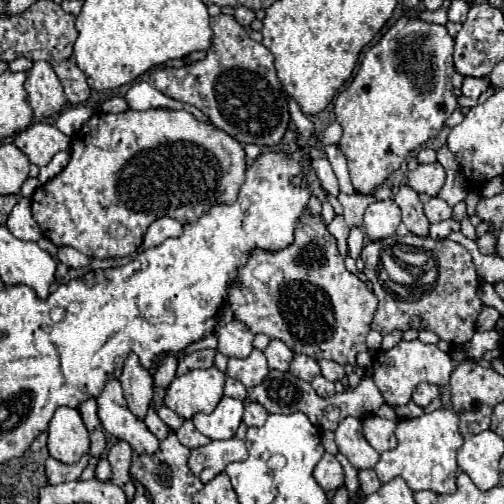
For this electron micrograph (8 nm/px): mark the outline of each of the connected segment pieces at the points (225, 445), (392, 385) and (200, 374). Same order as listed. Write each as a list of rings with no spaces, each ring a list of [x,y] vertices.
[[[228,438],[228,440],[214,440],[206,446],[194,448],[188,460],[188,466],[196,478],[204,484],[210,482],[214,476],[224,472],[224,468],[232,462],[242,462],[248,458],[248,450],[242,440]]]
[[[412,340],[412,342],[398,342],[388,352],[378,352],[372,368],[374,368],[374,376],[372,376],[374,384],[382,392],[386,404],[402,406],[410,402],[412,390],[422,382],[430,382],[436,386],[448,384],[450,374],[454,370],[454,362],[450,354],[442,352],[436,344],[422,344],[420,340]]]
[[[214,366],[192,370],[172,380],[166,390],[164,402],[186,420],[190,420],[196,412],[210,414],[224,396],[224,382],[226,374]]]

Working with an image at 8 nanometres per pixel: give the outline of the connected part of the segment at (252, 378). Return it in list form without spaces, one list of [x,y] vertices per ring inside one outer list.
[[[252,350],[252,354],[248,358],[230,358],[226,374],[230,378],[240,380],[246,388],[254,388],[268,374],[264,352],[262,350]]]

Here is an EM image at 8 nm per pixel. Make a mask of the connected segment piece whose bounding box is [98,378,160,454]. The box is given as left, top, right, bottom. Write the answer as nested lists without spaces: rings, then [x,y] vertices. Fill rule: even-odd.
[[[110,378],[98,396],[98,418],[118,440],[126,440],[138,454],[156,454],[160,440],[126,406],[120,380]]]

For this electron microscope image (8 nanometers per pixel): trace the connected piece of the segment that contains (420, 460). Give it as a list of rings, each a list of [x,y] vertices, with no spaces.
[[[434,410],[432,414],[424,414],[412,420],[400,420],[396,426],[398,446],[388,450],[380,456],[378,464],[374,466],[376,474],[382,482],[390,482],[392,478],[400,476],[406,484],[418,490],[432,490],[436,494],[454,494],[456,492],[456,454],[462,448],[462,434],[458,430],[458,416],[454,410]]]

